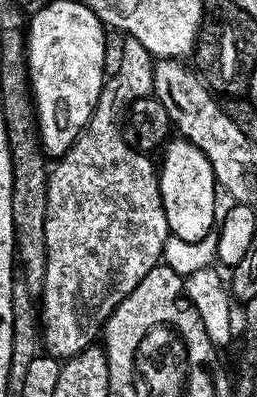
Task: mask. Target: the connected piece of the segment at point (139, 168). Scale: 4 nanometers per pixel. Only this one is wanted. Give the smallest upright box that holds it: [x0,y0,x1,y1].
[39,37,171,361]

